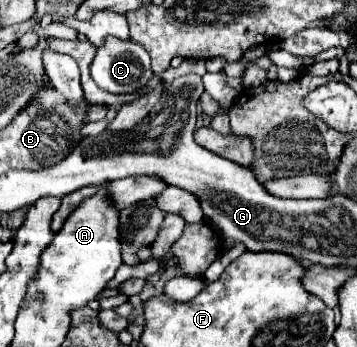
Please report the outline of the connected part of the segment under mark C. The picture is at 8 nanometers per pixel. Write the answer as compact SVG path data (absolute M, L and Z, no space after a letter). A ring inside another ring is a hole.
M106 36L104 44L96 50L90 72L92 72L94 82L100 88L104 88L104 90L108 90L112 94L130 94L134 90L140 90L152 78L148 52L140 44L136 44L132 40L120 40L120 38L114 38L114 36Z

